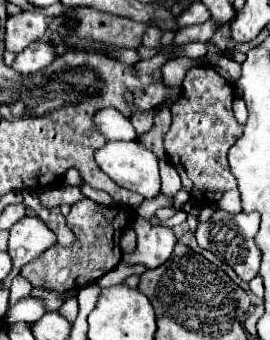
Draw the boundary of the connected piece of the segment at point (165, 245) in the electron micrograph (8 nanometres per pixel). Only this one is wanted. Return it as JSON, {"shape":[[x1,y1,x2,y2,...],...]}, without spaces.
{"shape":[[133,214,131,228,137,234,137,248,133,254,123,256,123,264,127,266,143,264,145,268,157,268,171,256,177,244,177,238,171,228,153,226,149,220,137,214]]}

